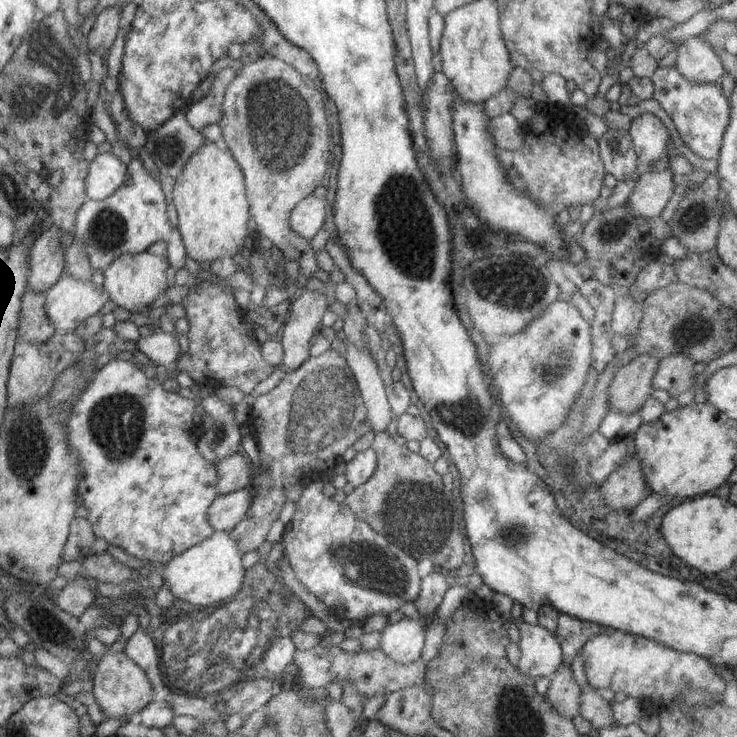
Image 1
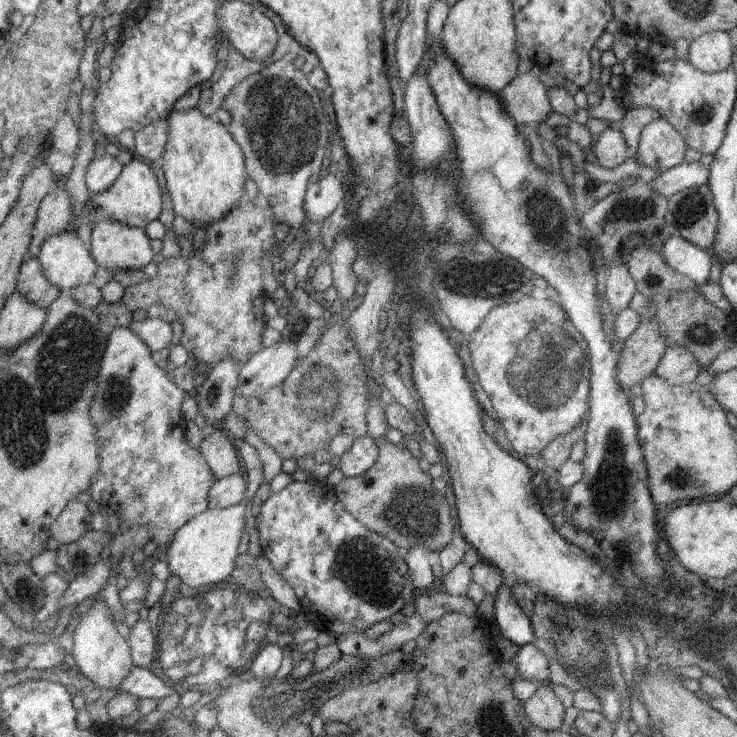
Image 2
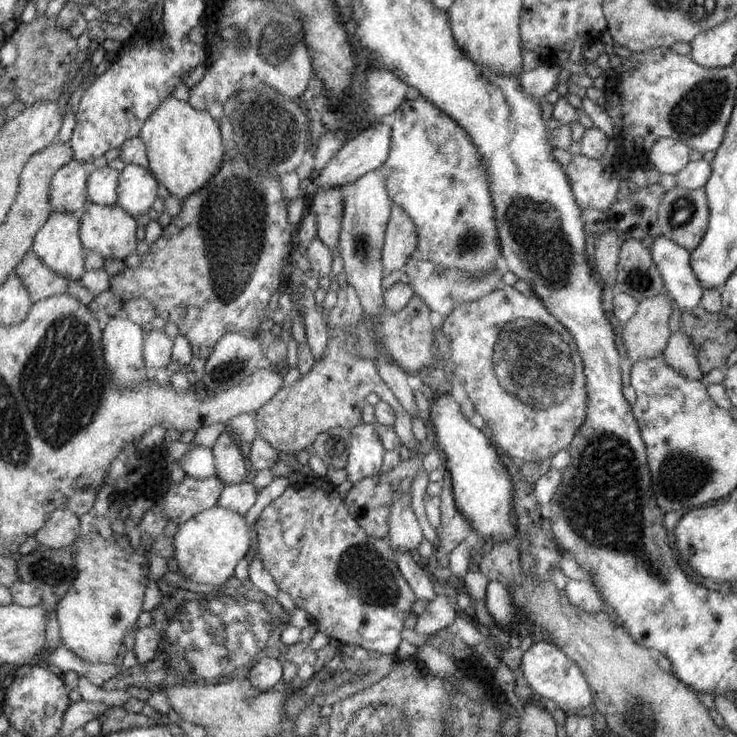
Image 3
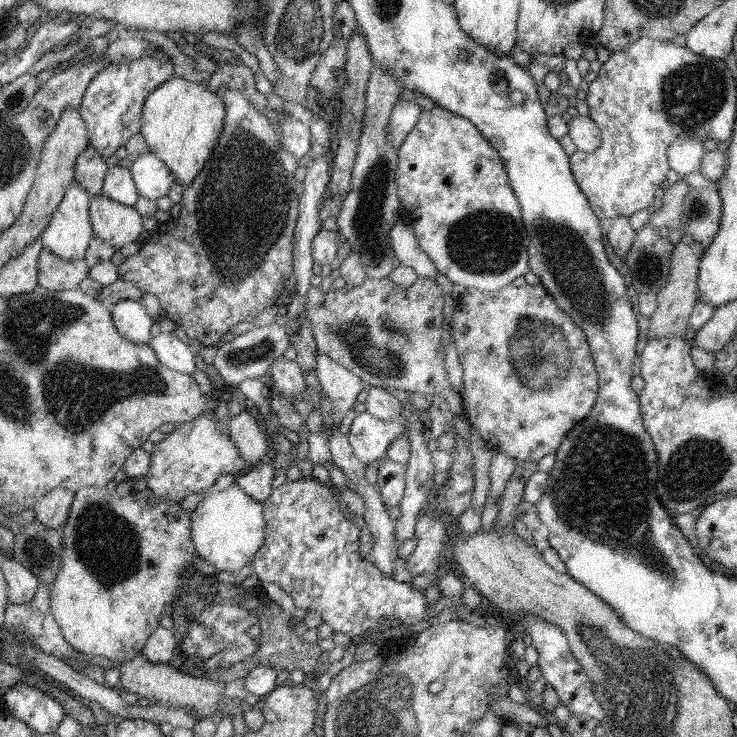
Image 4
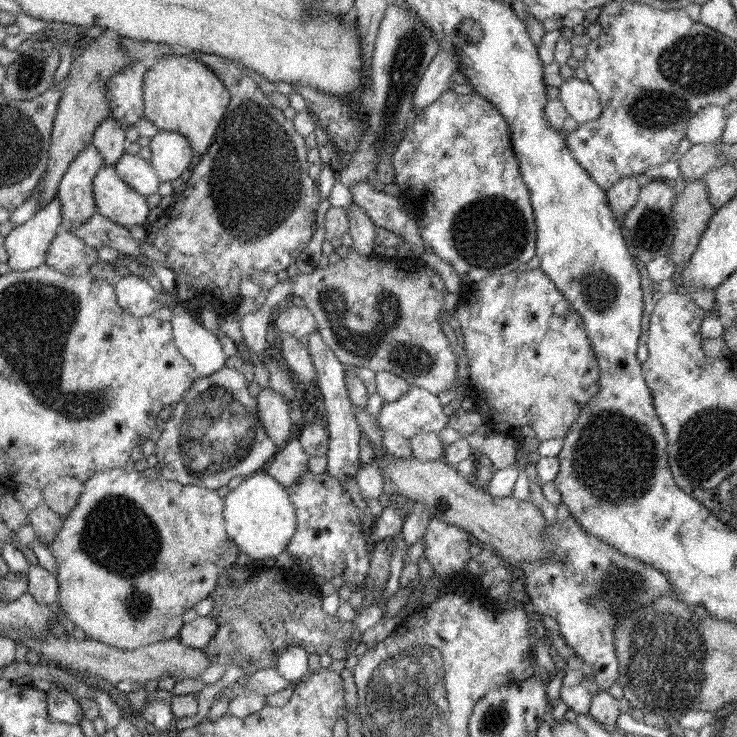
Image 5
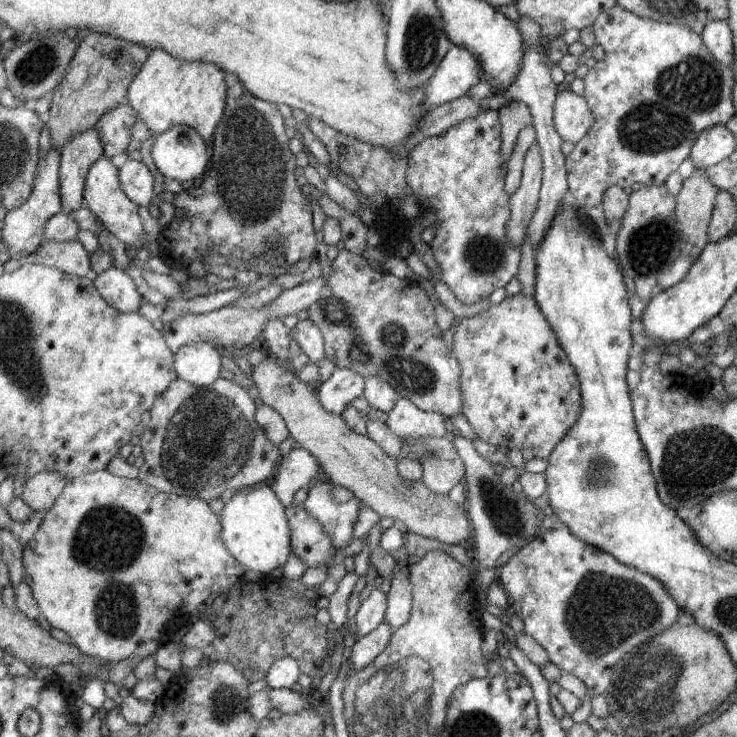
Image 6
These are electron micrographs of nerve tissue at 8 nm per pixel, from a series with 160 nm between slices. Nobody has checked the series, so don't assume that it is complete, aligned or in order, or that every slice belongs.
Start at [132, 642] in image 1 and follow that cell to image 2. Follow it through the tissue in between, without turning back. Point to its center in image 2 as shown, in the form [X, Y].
[144, 643]

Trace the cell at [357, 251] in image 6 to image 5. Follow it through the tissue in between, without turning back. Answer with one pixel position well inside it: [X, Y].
[363, 229]

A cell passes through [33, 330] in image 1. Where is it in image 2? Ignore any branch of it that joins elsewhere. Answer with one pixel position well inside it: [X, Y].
[32, 282]

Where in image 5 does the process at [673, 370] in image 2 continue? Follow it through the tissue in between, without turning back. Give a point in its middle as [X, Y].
[736, 295]

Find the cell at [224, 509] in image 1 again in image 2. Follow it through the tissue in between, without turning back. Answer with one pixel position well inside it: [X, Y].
[228, 492]

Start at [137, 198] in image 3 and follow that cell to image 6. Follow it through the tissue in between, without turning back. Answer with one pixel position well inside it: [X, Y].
[181, 155]

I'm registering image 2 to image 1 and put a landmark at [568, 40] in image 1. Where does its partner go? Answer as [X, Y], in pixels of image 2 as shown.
[570, 46]

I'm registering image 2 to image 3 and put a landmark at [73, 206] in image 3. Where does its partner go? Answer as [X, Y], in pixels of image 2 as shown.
[82, 203]

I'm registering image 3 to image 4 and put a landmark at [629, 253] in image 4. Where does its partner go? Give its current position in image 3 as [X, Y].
[615, 251]

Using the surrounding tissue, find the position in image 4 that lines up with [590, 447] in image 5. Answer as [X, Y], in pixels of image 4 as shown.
[577, 465]

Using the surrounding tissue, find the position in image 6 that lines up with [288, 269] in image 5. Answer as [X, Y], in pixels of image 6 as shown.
[278, 283]

